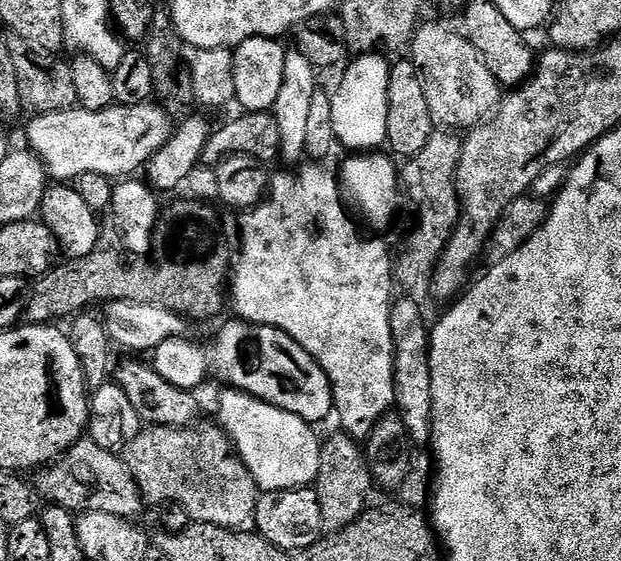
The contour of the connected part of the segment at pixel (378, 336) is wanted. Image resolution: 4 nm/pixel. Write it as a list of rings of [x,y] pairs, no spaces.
[[[304,163],[299,166],[300,177],[296,173],[275,173],[273,172],[270,177],[270,184],[266,194],[266,199],[261,201],[259,205],[254,206],[253,209],[247,210],[243,214],[244,217],[241,221],[238,221],[238,260],[235,262],[234,268],[230,274],[230,309],[233,309],[235,316],[241,321],[246,321],[250,325],[265,325],[266,327],[274,327],[278,331],[282,331],[286,335],[290,335],[290,339],[294,339],[294,343],[298,343],[301,347],[310,354],[312,358],[318,363],[318,367],[322,367],[322,371],[326,371],[327,377],[330,379],[332,387],[332,399],[333,399],[333,410],[336,419],[339,419],[341,425],[341,430],[348,434],[349,437],[356,439],[357,441],[364,441],[367,439],[375,423],[383,417],[387,412],[389,412],[393,405],[395,404],[396,396],[394,395],[394,369],[395,369],[395,349],[393,347],[393,331],[390,327],[390,315],[392,314],[392,306],[394,304],[394,296],[392,297],[392,269],[394,273],[394,257],[388,254],[388,245],[384,241],[379,241],[376,237],[364,238],[360,234],[360,229],[358,226],[352,222],[352,217],[350,214],[344,210],[344,201],[340,198],[340,193],[342,194],[341,186],[331,177],[330,174],[324,170],[325,166],[320,163]]]

